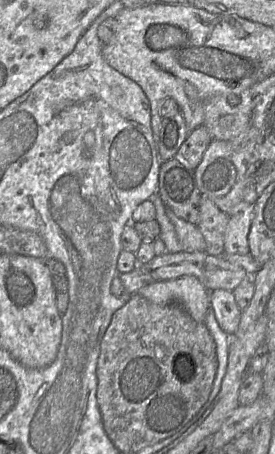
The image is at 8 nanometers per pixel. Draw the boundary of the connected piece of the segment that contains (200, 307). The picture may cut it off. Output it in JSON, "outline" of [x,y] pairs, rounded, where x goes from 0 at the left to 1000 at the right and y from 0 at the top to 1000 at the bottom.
{"outline":[[[705,608],[560,619],[495,645],[564,670],[640,667],[727,711],[767,674],[764,641]]]}

